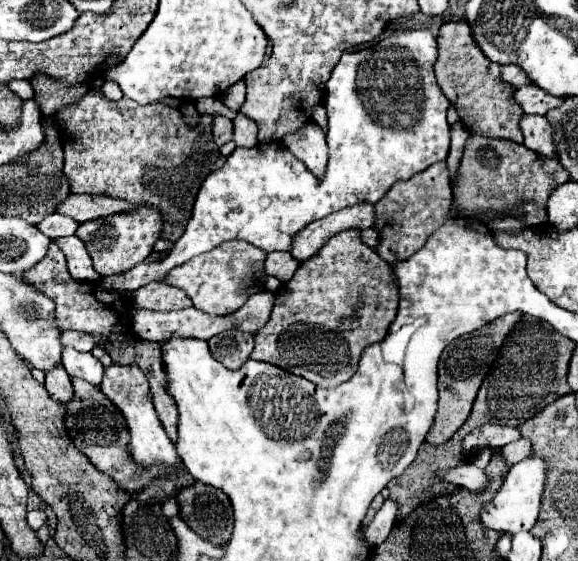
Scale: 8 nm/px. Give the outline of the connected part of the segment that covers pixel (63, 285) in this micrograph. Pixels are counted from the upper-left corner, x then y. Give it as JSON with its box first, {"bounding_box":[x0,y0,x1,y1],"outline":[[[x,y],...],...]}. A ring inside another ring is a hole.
{"bounding_box":[23,242,179,442],"outline":[[[51,242],[47,256],[33,266],[31,270],[27,270],[23,274],[23,278],[27,282],[31,282],[39,292],[43,292],[45,296],[49,296],[57,308],[57,326],[61,330],[79,330],[79,332],[87,332],[91,334],[97,344],[101,344],[109,356],[113,358],[115,364],[121,366],[129,366],[135,364],[143,370],[143,374],[149,380],[151,386],[151,394],[153,394],[153,404],[155,410],[161,418],[161,424],[167,432],[167,436],[171,438],[171,442],[177,442],[177,420],[179,420],[179,412],[177,412],[177,404],[173,400],[173,396],[167,392],[167,376],[163,370],[163,352],[161,352],[161,344],[159,342],[145,342],[133,336],[133,330],[129,328],[129,312],[131,306],[127,304],[127,300],[123,300],[123,292],[113,292],[113,290],[105,290],[95,282],[77,282],[71,278],[67,264],[65,264],[65,256],[59,250],[59,246],[55,242]]]}

